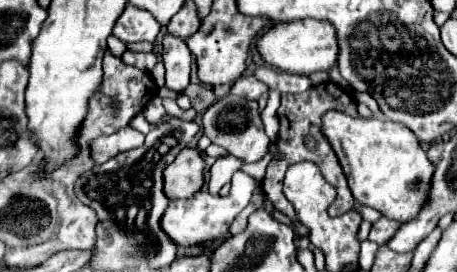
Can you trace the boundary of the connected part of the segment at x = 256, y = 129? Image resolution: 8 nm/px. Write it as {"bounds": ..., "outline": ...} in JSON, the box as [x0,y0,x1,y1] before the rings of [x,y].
{"bounds":[202,94,270,162],"outline":[[[228,94],[228,96],[220,98],[218,102],[214,102],[206,110],[206,114],[202,118],[202,128],[204,128],[204,134],[212,140],[212,144],[222,146],[228,154],[238,156],[244,162],[256,162],[268,152],[270,140],[268,140],[268,136],[264,132],[256,102],[242,100],[242,98],[236,98],[236,96]]]}

